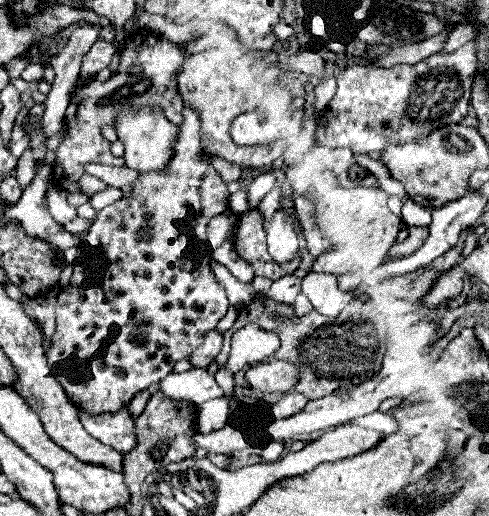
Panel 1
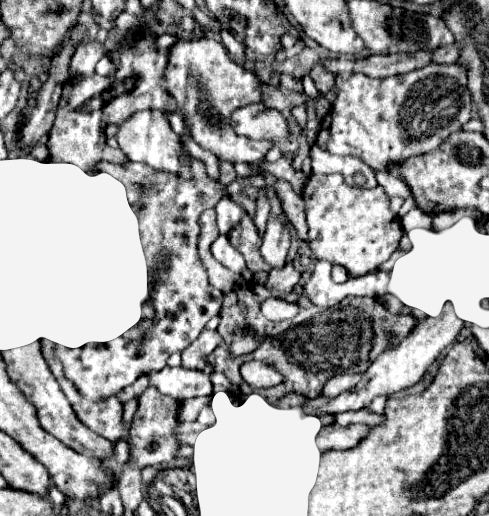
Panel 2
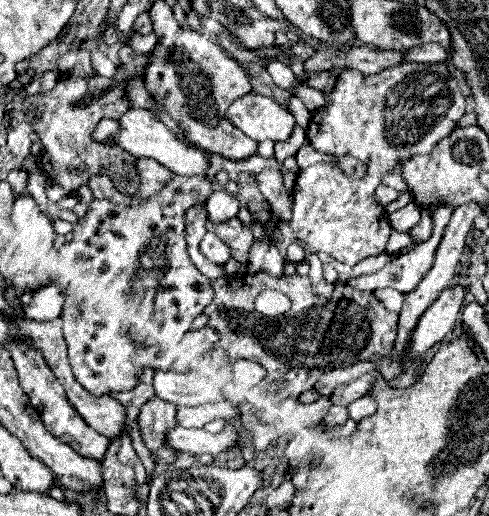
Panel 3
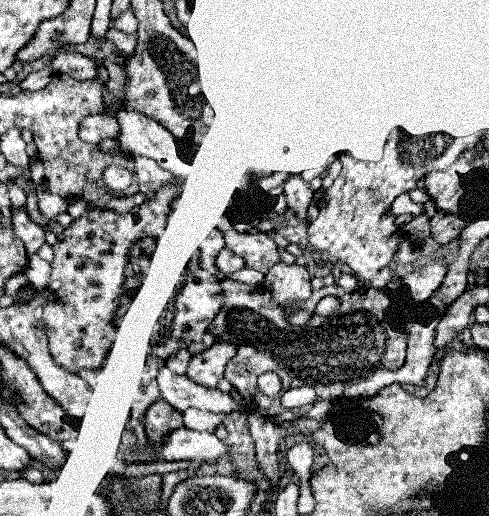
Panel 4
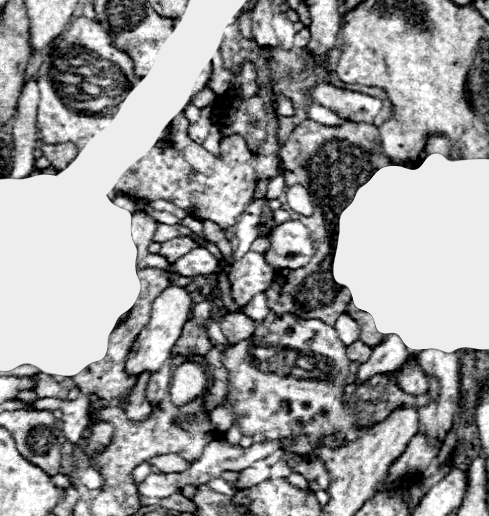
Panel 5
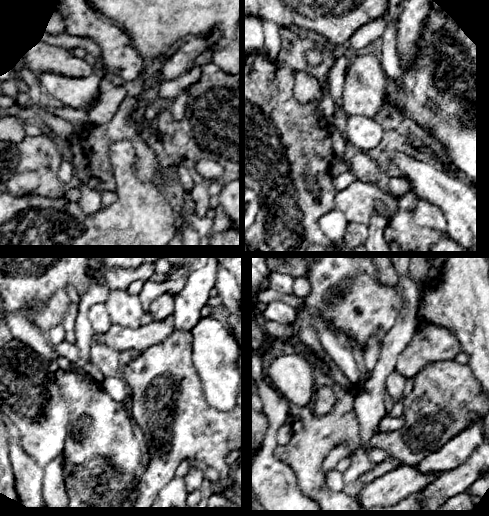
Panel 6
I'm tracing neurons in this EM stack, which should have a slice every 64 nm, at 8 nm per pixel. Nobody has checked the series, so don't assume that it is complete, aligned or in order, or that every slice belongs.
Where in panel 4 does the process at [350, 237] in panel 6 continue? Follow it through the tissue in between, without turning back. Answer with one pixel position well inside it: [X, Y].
[178, 364]

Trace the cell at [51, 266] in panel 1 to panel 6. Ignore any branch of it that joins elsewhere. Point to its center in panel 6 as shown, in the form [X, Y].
[446, 397]

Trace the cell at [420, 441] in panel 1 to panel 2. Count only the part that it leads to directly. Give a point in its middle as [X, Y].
[358, 510]

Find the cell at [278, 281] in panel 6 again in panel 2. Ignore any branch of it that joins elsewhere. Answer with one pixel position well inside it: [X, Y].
[224, 252]

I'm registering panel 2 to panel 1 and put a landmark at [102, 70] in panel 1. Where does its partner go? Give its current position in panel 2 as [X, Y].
[98, 64]

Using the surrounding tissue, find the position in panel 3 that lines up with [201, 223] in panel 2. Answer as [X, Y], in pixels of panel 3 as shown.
[194, 218]

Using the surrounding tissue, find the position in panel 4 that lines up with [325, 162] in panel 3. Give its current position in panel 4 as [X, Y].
[352, 176]

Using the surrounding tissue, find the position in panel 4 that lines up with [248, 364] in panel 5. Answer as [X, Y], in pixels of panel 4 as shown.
[136, 237]

